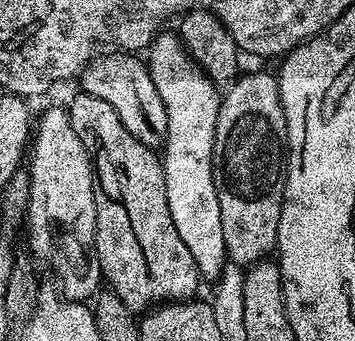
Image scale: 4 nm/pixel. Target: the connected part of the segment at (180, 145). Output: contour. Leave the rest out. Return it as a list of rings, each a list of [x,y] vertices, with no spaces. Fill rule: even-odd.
[[[158,33],[147,47],[147,65],[151,80],[155,80],[155,88],[159,90],[159,100],[163,100],[167,110],[167,136],[163,147],[167,208],[171,208],[171,220],[175,220],[175,228],[195,260],[198,275],[215,280],[225,271],[227,261],[223,219],[219,217],[219,196],[215,196],[213,175],[213,137],[222,95],[193,61],[180,37],[176,33],[165,33]]]

